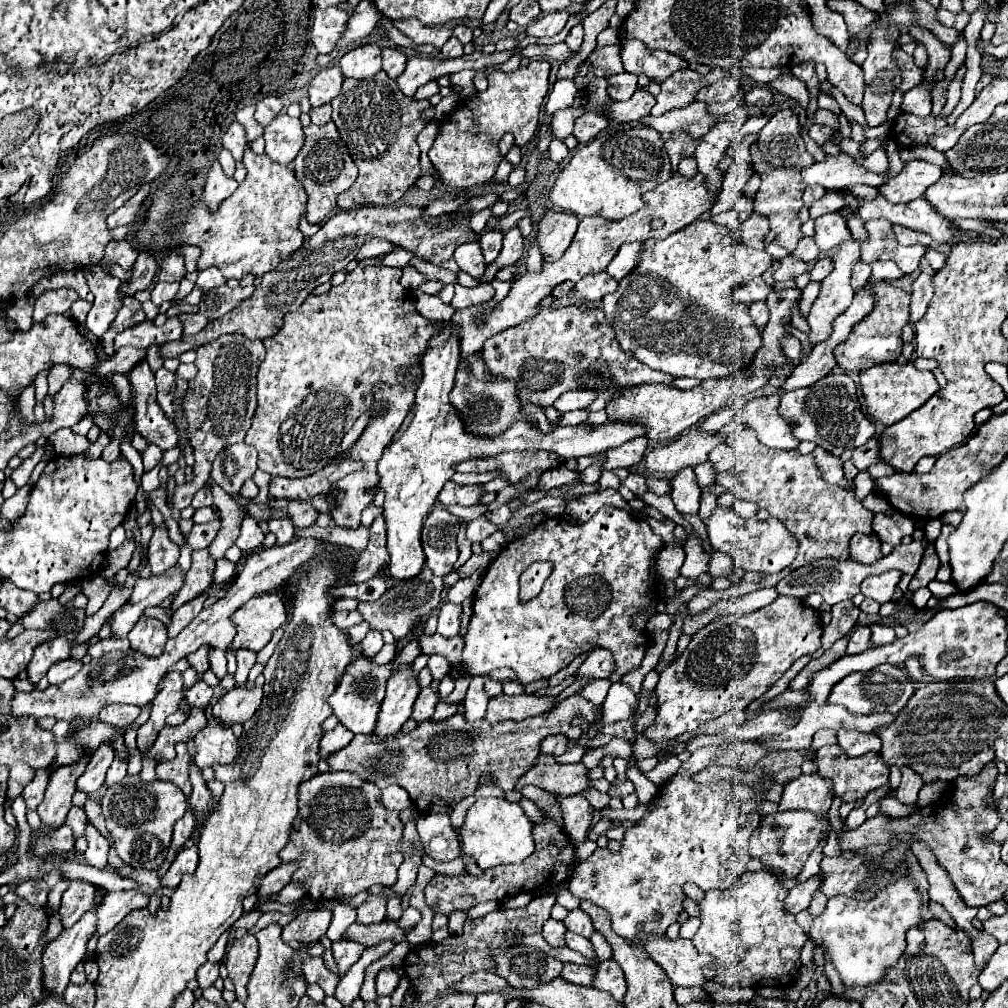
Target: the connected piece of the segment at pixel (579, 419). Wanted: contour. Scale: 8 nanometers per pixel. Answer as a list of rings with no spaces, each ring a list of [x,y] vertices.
[[[576,410],[565,413],[558,421],[557,425],[577,425],[587,420],[590,411]]]

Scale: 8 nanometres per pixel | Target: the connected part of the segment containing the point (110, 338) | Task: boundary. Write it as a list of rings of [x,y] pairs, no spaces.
[[[124,297],[122,299],[122,307],[118,311],[118,317],[114,319],[114,323],[110,325],[110,329],[104,333],[102,341],[104,341],[104,353],[110,357],[114,355],[114,337],[124,331],[126,327],[132,327],[132,325],[138,325],[146,319],[144,311],[142,311],[142,305],[138,299],[134,297]]]

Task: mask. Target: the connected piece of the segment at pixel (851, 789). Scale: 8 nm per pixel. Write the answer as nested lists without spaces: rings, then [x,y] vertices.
[[[826,745],[816,751],[818,775],[826,777],[834,783],[834,797],[840,797],[842,803],[854,803],[864,799],[870,791],[888,783],[890,771],[886,769],[882,757],[878,753],[866,753],[864,757],[846,757],[840,745]]]

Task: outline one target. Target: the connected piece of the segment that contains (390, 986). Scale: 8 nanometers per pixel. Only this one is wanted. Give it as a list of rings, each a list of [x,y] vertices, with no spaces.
[[[386,967],[386,969],[380,969],[378,975],[376,975],[376,991],[378,995],[392,995],[394,989],[398,987],[398,973],[394,971],[394,967]]]

